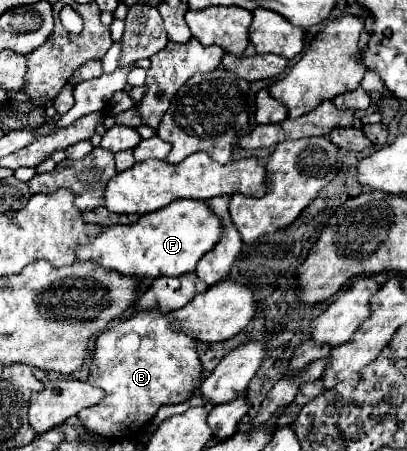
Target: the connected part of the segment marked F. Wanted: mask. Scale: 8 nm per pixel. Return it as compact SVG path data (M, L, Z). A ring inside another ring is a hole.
M176 199L176 203L168 203L168 207L162 207L160 211L142 215L136 223L112 225L96 237L80 237L76 257L78 261L94 261L126 277L180 277L194 271L196 263L214 249L220 235L222 223L206 201Z

